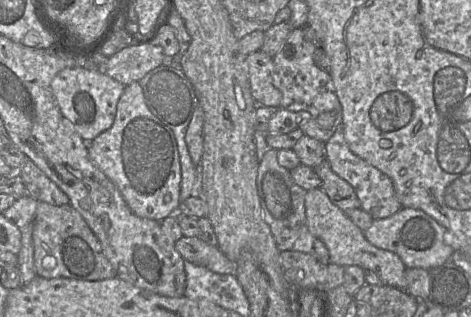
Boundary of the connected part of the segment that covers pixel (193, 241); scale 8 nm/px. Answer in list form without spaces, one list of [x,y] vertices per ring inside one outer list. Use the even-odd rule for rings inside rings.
[[[183,236],[174,243],[174,247],[184,260],[214,273],[236,273],[236,262],[229,260],[217,246],[211,246],[199,237]]]

